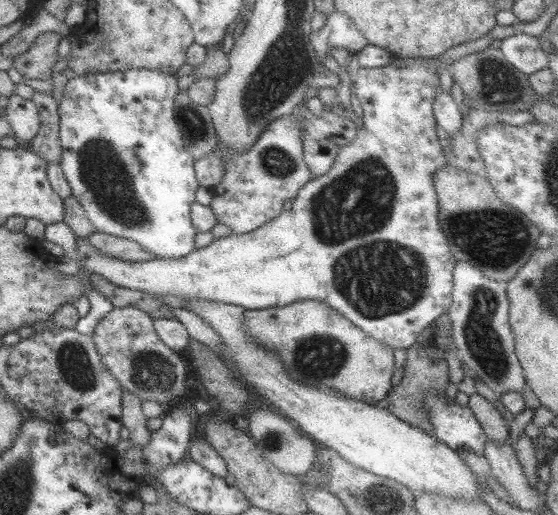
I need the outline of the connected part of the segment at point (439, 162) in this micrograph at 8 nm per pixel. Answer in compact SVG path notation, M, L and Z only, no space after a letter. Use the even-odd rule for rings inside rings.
M482 35L482 37L474 39L474 41L468 41L451 47L440 54L440 58L436 60L436 64L432 64L432 62L422 64L422 62L418 62L418 58L401 58L397 60L396 65L388 64L383 67L374 68L359 67L352 78L356 99L358 99L360 107L362 107L362 127L357 129L355 138L338 150L334 162L324 176L311 178L310 181L301 187L292 201L292 207L288 211L282 210L277 217L249 231L248 234L233 234L231 232L225 237L214 238L209 245L196 248L191 253L188 253L188 255L184 255L184 257L178 257L176 259L152 258L146 262L135 263L124 262L121 259L114 259L110 255L98 253L98 251L94 251L94 247L90 247L87 238L76 236L76 252L78 252L78 258L83 262L85 269L92 272L92 274L100 275L103 279L106 279L113 285L118 285L118 287L144 291L144 293L162 293L163 295L176 296L179 299L218 301L220 303L238 305L245 310L282 307L296 300L315 299L336 310L340 315L344 316L348 321L352 322L376 341L382 342L382 344L386 344L392 349L398 348L405 350L414 343L416 338L423 336L427 325L430 325L434 319L446 313L451 303L453 270L454 265L457 263L457 259L449 250L449 245L442 233L441 226L438 226L438 220L436 219L438 201L434 186L432 185L434 173L438 169L448 165L441 150L441 142L436 136L437 123L435 122L434 114L432 114L432 101L434 101L436 89L440 85L436 65L438 67L440 65L450 65L453 61L464 55L474 53L475 51L482 51L484 48L489 47L490 41L488 42L488 39L490 39L488 35Z

